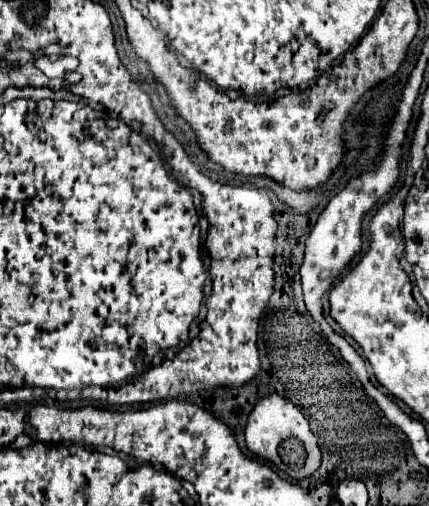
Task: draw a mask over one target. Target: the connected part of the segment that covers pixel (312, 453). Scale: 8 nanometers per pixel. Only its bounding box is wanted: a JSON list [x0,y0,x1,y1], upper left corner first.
[245,395,321,481]

